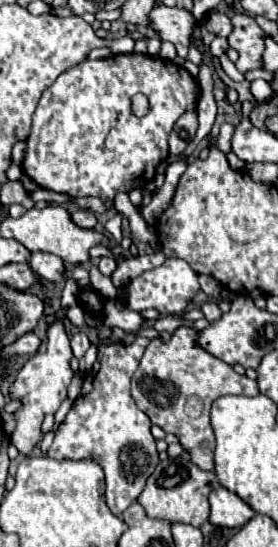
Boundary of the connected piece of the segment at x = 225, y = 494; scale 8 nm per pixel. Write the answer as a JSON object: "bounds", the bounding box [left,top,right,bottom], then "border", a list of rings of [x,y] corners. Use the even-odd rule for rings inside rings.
{"bounds":[208,487,254,527],"border":[[[220,487],[208,495],[210,501],[210,523],[216,527],[242,527],[254,517],[254,511],[228,489]]]}

